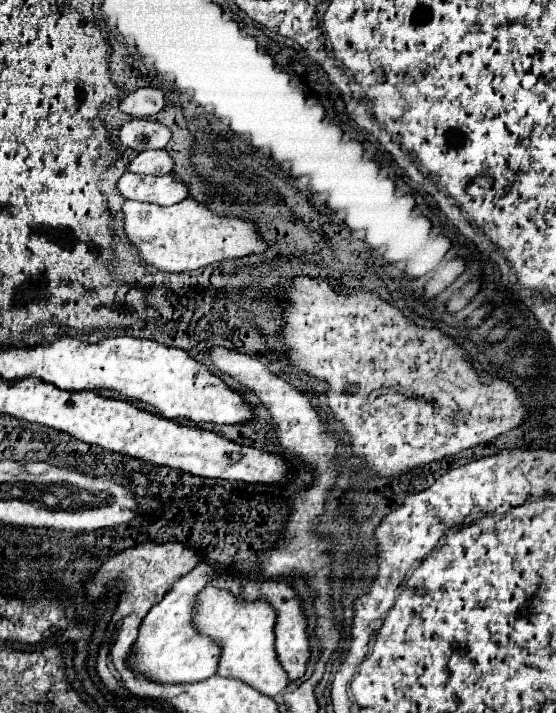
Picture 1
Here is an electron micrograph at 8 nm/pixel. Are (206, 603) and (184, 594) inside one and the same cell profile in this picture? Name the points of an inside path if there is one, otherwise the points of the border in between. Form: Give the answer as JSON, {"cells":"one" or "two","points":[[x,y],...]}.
{"cells":"two","points":[[211,582],[206,585],[206,588],[203,588],[202,592],[197,594],[192,609],[192,625],[194,628]]}

